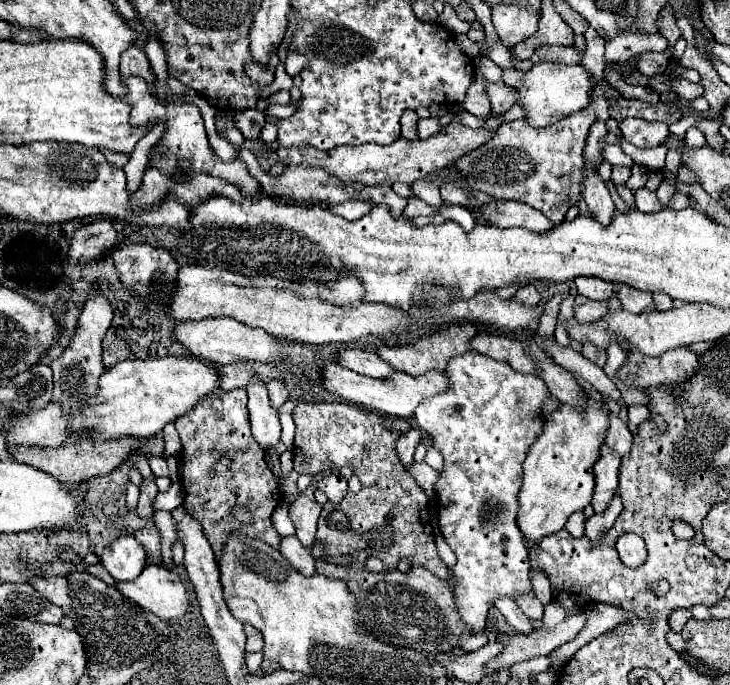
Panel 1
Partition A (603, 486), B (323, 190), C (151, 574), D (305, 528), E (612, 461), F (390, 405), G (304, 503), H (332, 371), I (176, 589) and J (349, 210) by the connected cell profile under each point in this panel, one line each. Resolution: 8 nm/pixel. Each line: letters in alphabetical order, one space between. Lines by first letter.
A E
B
C I
D G
F H
J

